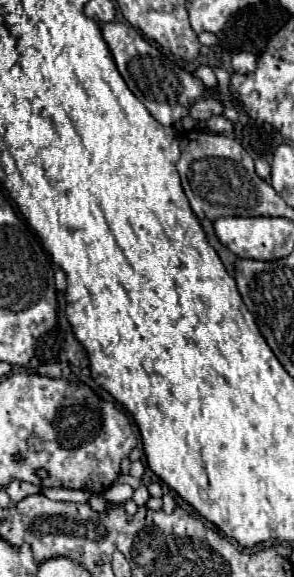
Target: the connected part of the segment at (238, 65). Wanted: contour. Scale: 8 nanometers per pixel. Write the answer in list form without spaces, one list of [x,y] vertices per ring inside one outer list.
[[[236,53],[232,57],[232,67],[236,73],[252,73],[256,69],[256,55],[254,53]]]

